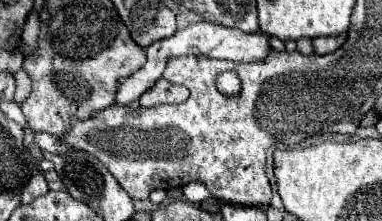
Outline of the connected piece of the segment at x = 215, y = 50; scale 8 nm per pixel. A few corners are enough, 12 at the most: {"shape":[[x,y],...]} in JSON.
{"shape":[[206,20],[146,48],[146,64],[118,82],[128,106],[162,78],[170,58],[252,62],[268,56],[264,34]]}

